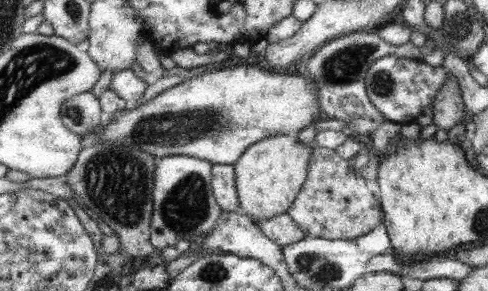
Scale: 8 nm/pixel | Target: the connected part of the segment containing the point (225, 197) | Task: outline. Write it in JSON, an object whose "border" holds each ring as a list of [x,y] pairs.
{"border":[[[213,164],[210,185],[216,201],[224,211],[237,212],[239,210],[240,204],[236,191],[233,164]]]}

